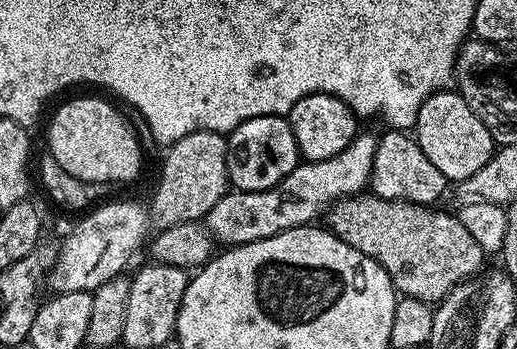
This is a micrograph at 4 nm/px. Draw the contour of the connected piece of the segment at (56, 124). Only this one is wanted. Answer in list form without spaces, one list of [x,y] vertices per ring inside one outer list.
[[[69,99],[49,123],[48,154],[83,181],[129,183],[141,171],[141,147],[121,115],[105,99]]]

